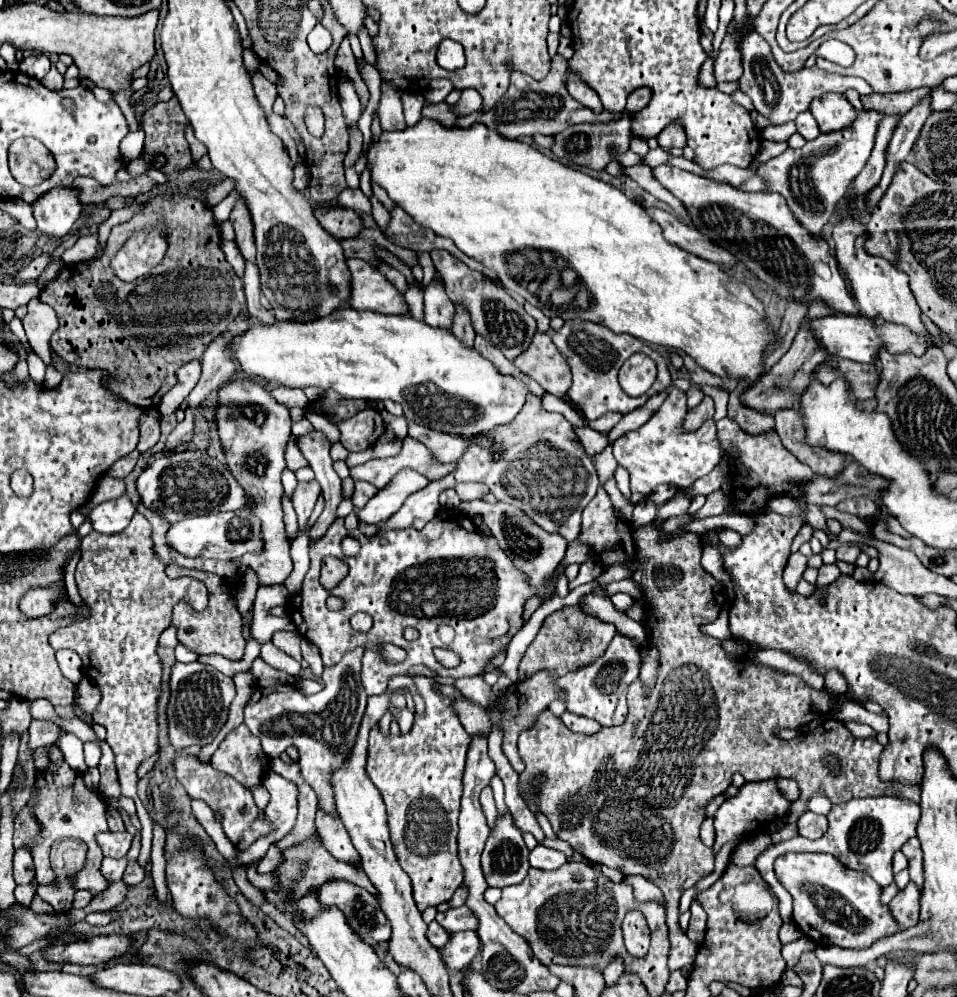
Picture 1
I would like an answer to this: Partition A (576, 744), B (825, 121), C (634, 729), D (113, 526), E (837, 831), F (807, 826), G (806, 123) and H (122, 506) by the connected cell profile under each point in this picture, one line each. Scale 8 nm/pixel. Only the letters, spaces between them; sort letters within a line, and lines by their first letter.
A C
B
D H
E
F
G

